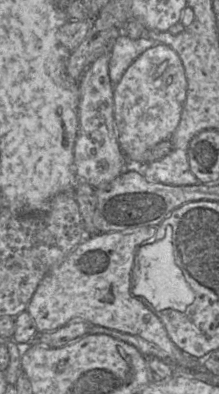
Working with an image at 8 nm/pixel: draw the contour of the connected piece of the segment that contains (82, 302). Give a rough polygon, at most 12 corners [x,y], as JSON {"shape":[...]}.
{"shape":[[157,227],[96,233],[51,268],[26,311],[37,331],[72,320],[137,335],[177,369],[177,347],[131,292]]}

